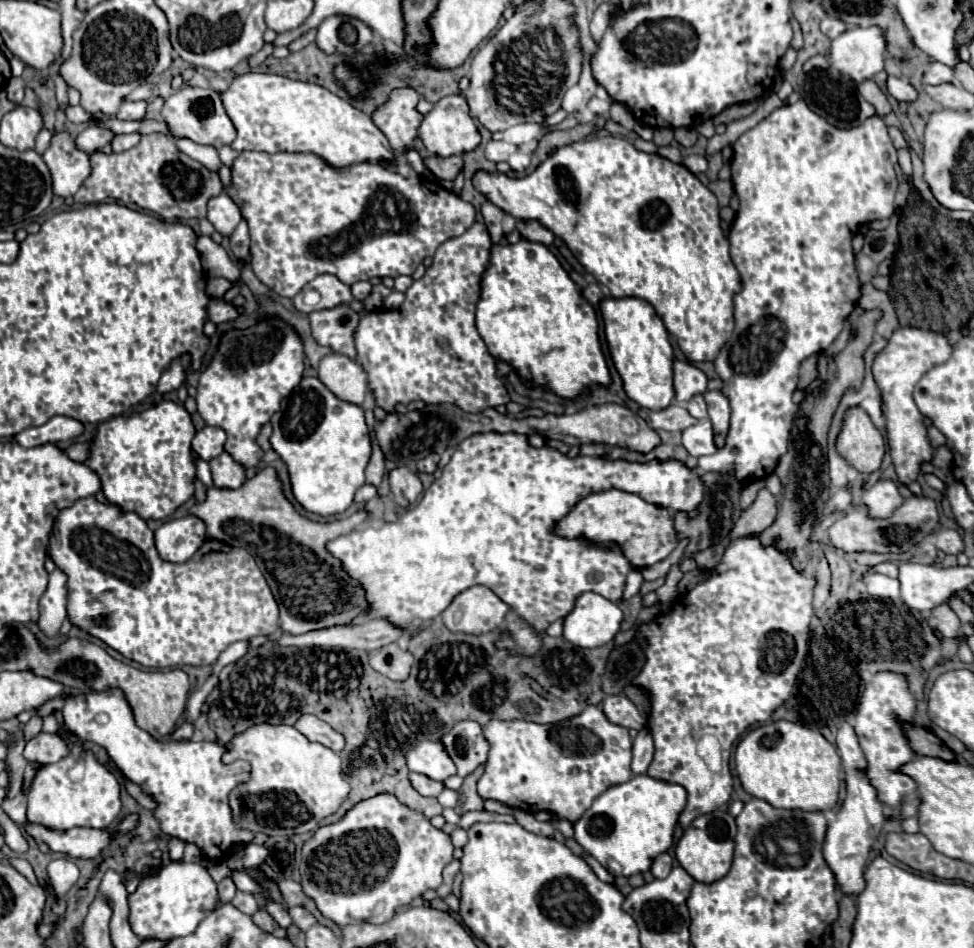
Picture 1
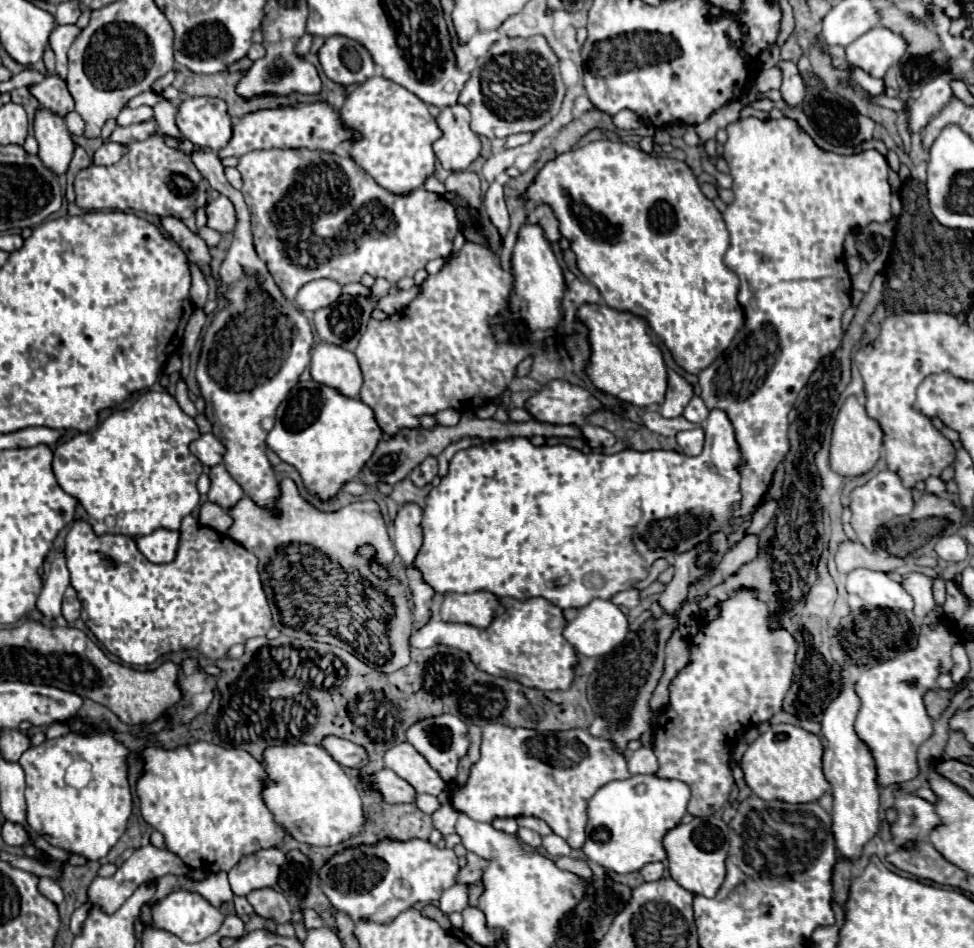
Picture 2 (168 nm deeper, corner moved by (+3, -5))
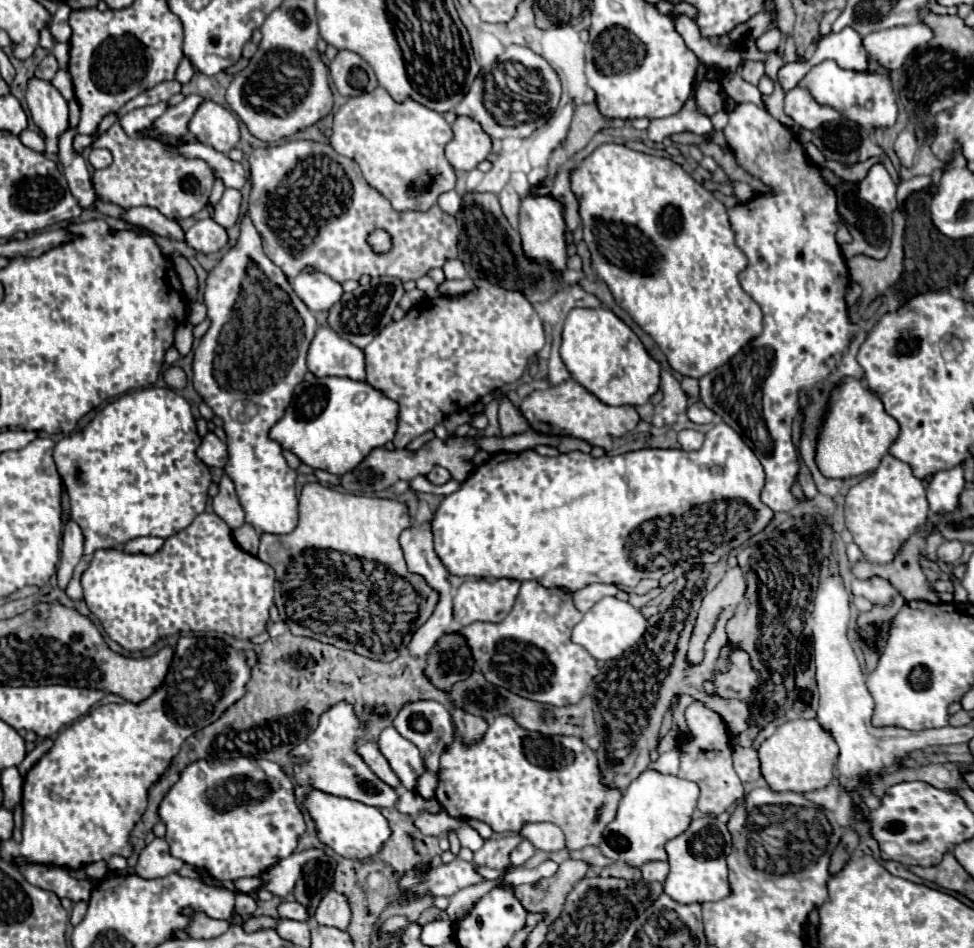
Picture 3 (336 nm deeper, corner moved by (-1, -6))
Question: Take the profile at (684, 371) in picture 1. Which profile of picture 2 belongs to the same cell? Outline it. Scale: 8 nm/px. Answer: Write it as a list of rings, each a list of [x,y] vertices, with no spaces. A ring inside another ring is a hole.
[[[668,369],[668,391],[666,391],[664,403],[660,405],[662,417],[666,417],[666,419],[680,417],[692,397],[694,397],[692,385],[684,377],[680,377],[676,371]]]

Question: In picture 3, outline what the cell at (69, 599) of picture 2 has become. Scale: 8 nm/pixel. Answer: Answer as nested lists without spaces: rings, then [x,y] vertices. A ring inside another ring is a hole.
[[[144,388],[144,390],[136,390],[136,392],[130,392],[130,394],[124,394],[120,396],[116,402],[110,402],[104,410],[100,410],[96,414],[96,418],[80,432],[72,432],[68,436],[64,436],[56,446],[54,446],[54,462],[56,462],[56,468],[58,468],[58,474],[62,476],[62,482],[66,486],[66,492],[70,496],[70,506],[72,506],[72,518],[74,522],[80,526],[82,534],[84,534],[84,558],[78,562],[76,570],[74,570],[74,578],[72,582],[68,584],[66,588],[66,594],[72,598],[72,600],[82,600],[82,586],[80,586],[80,574],[88,568],[88,562],[90,562],[90,556],[94,550],[100,550],[100,548],[120,548],[124,546],[128,540],[132,538],[138,538],[138,536],[160,536],[160,538],[168,538],[176,532],[180,532],[182,528],[186,528],[198,514],[204,512],[206,508],[206,492],[208,492],[208,486],[210,486],[210,470],[206,474],[206,466],[204,462],[200,462],[200,458],[196,456],[196,448],[200,446],[202,438],[198,436],[198,430],[196,430],[196,422],[194,422],[194,416],[192,416],[192,410],[190,410],[190,404],[180,396],[176,394],[174,390],[170,388]]]

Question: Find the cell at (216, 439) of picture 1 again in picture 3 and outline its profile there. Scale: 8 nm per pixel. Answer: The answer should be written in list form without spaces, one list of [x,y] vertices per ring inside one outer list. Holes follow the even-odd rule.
[[[208,432],[200,444],[200,448],[196,450],[198,458],[214,468],[224,468],[228,462],[228,452],[226,452],[226,444],[212,432]]]

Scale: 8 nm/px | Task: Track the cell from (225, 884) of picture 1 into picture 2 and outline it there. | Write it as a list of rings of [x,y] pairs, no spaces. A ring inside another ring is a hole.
[[[260,849],[242,857],[240,863],[228,873],[234,895],[248,895],[254,889],[274,887],[284,863],[286,855],[280,849]]]

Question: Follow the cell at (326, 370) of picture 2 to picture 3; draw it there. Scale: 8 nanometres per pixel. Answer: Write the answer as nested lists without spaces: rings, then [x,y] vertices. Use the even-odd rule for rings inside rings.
[[[328,326],[316,330],[308,350],[308,370],[316,378],[346,376],[358,382],[366,380],[362,350],[342,340],[334,330],[328,330]]]

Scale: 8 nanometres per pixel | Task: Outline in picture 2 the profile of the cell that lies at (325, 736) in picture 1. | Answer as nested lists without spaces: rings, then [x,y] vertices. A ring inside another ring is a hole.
[[[326,737],[322,741],[322,747],[332,755],[334,761],[338,761],[344,767],[360,767],[368,763],[368,753],[364,747],[340,739],[340,737]]]

